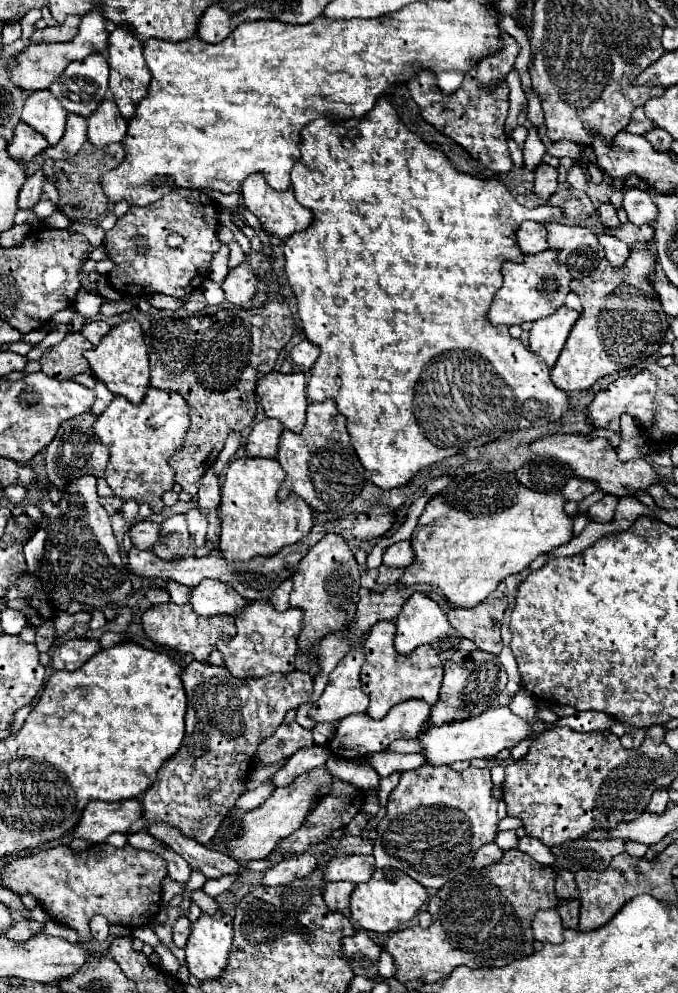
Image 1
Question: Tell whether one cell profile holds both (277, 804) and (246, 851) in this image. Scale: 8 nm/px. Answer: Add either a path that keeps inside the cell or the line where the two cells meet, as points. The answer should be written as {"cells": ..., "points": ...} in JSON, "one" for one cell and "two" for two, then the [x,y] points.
{"cells":"one","points":[[276,816]]}

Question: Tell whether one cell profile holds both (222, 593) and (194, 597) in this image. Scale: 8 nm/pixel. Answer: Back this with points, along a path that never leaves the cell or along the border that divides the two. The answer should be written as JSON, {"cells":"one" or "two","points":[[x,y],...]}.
{"cells":"one","points":[[207,590]]}

